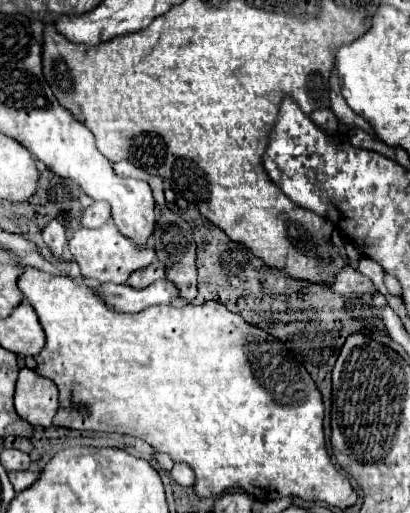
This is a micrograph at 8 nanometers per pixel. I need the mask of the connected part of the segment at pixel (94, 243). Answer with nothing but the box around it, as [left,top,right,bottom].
[68,222,156,284]

